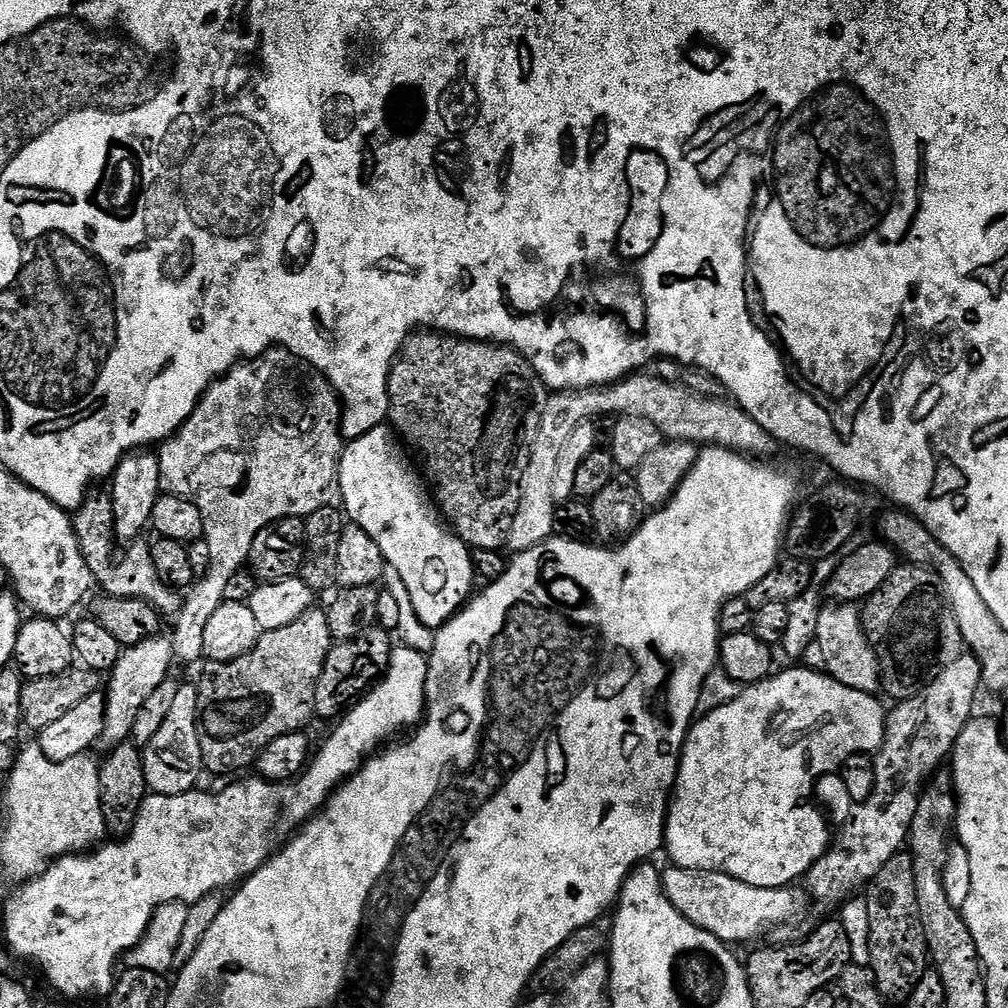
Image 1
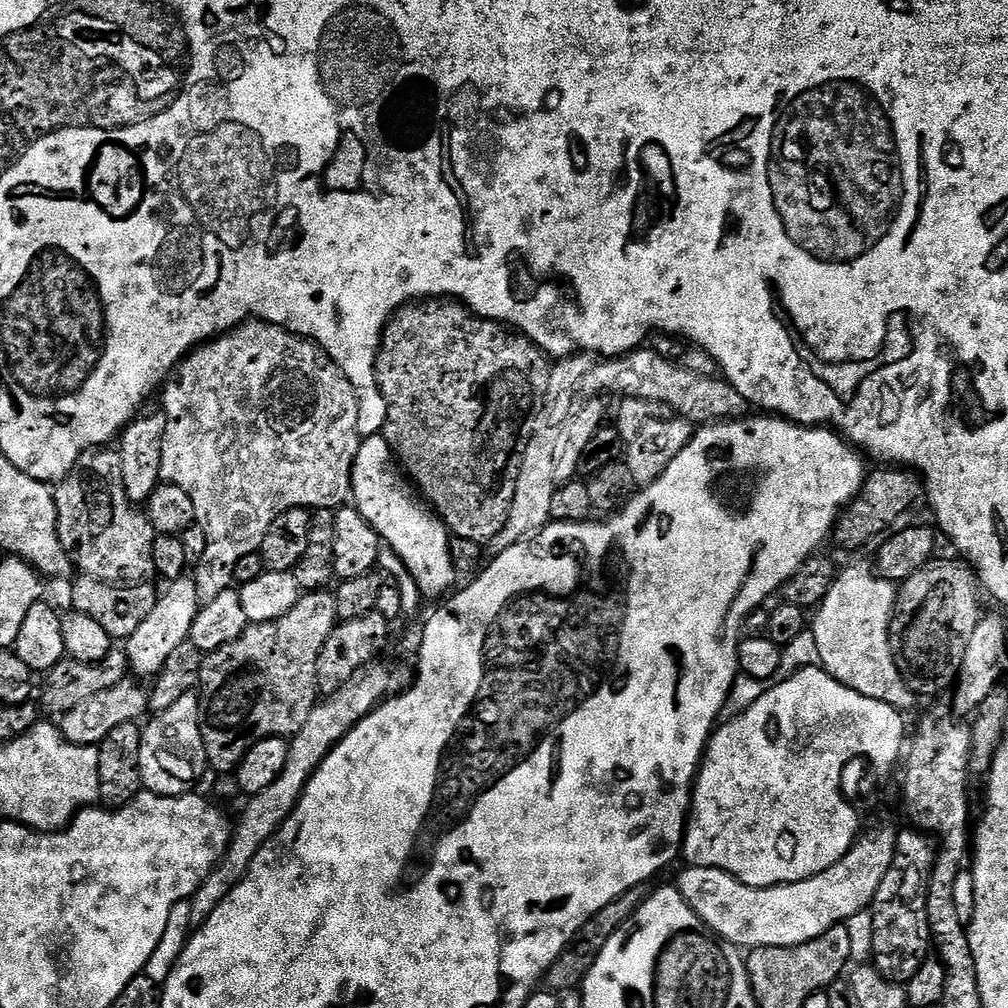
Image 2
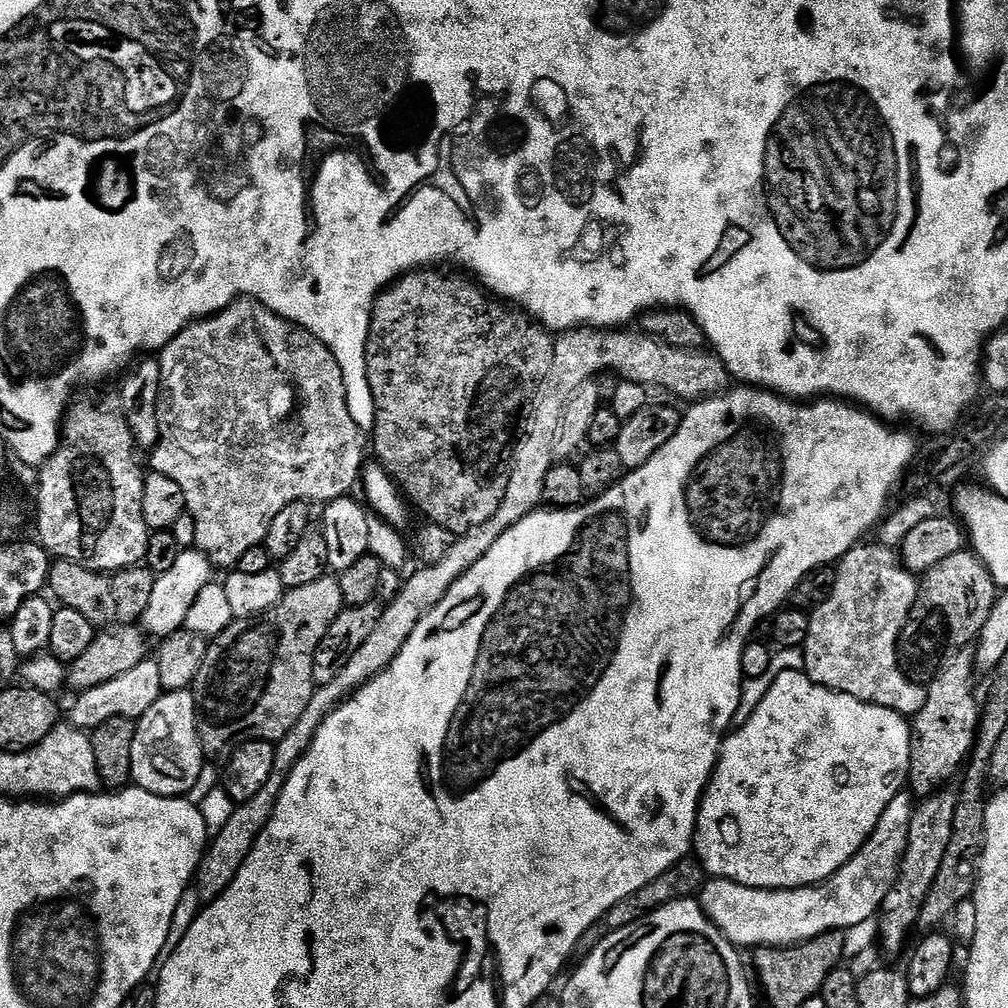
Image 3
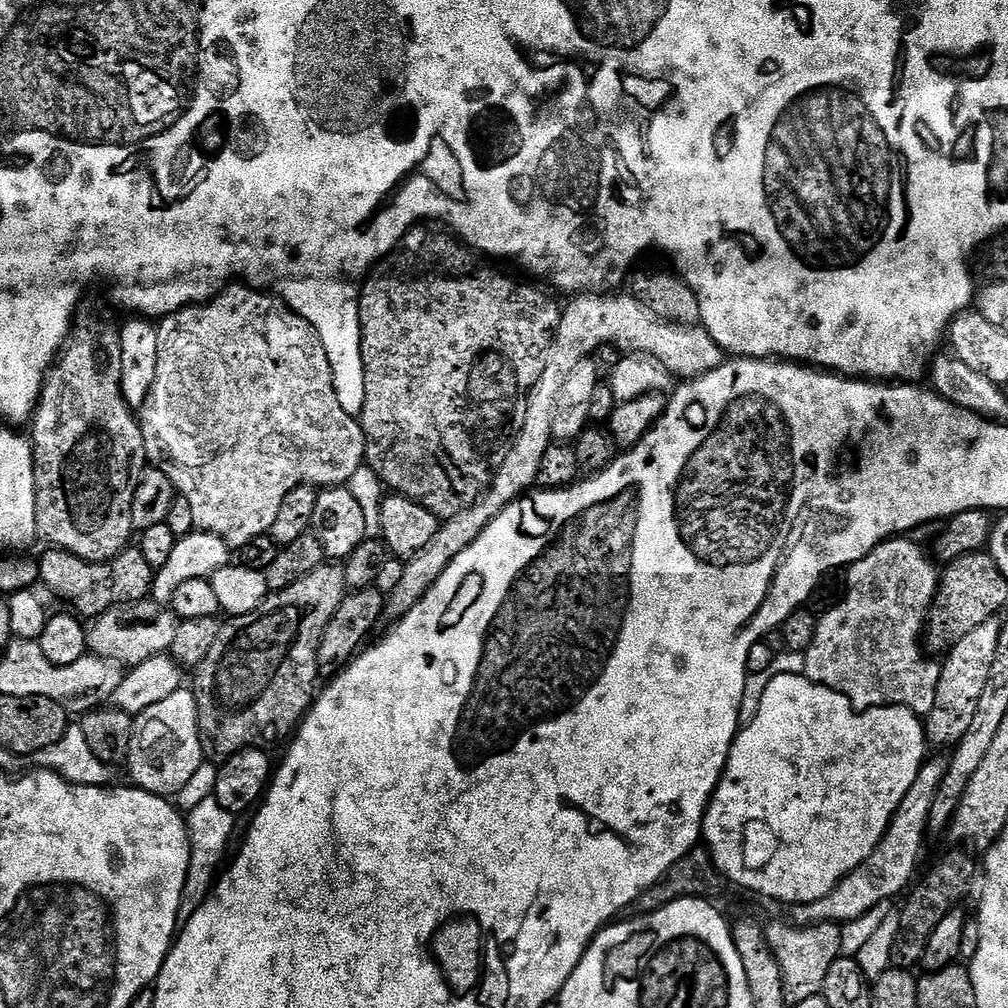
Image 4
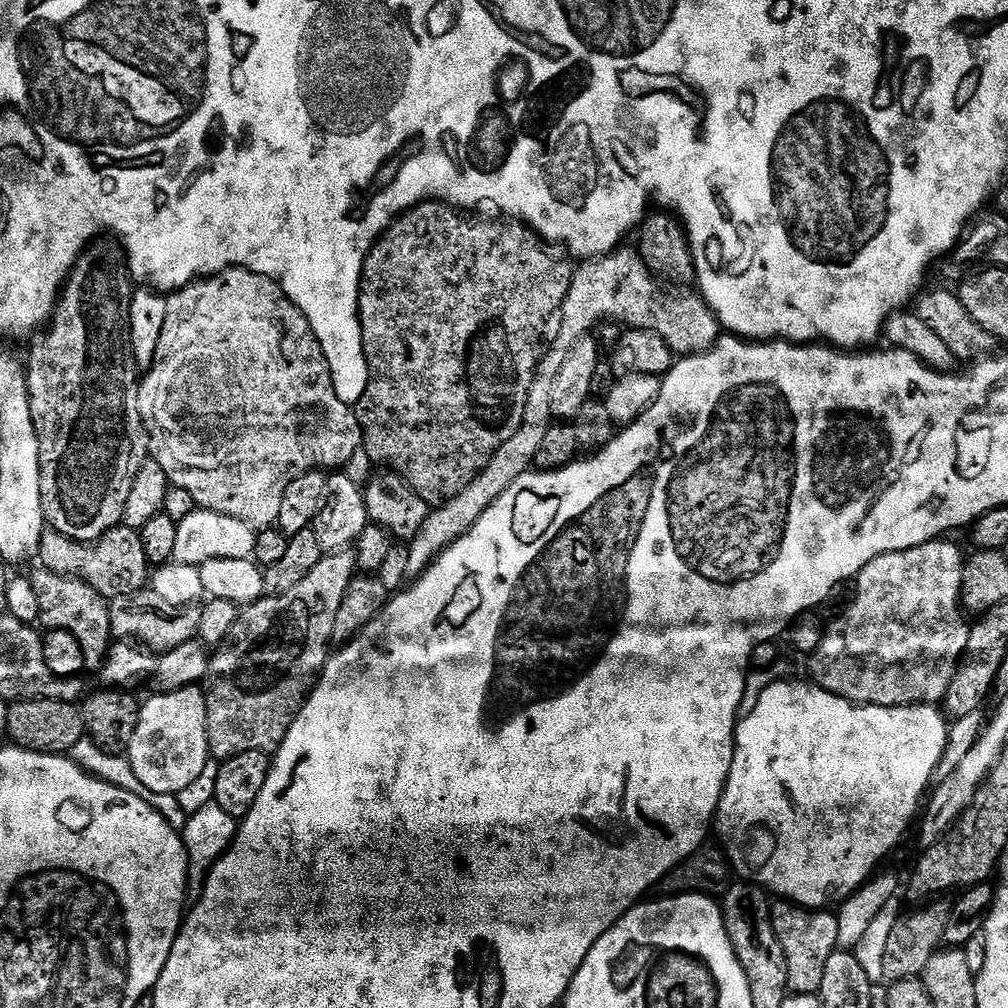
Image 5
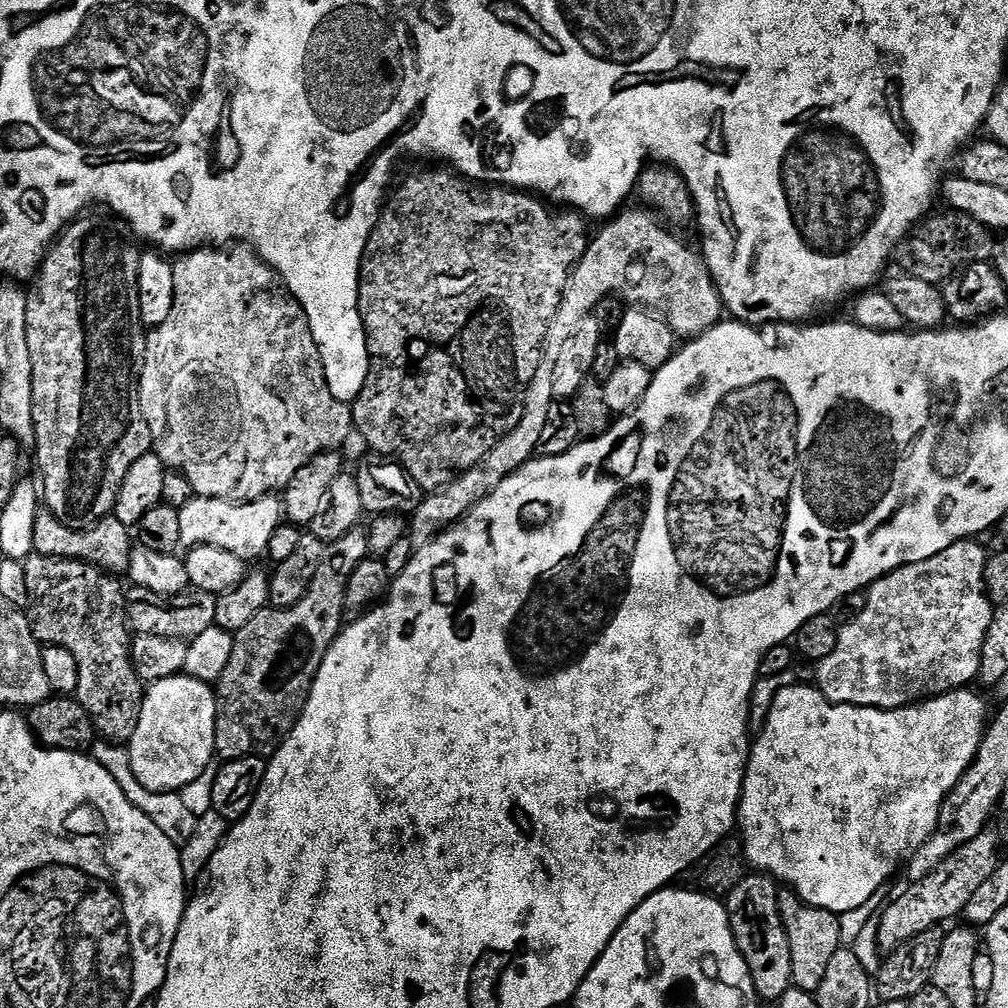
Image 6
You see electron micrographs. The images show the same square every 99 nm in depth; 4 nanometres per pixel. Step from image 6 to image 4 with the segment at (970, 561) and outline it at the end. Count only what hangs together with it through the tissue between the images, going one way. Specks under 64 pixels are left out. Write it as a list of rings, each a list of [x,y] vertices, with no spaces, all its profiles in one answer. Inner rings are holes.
[[[889,538],[882,541],[881,544],[873,550],[873,552],[862,557],[856,564],[851,565],[847,569],[848,589],[844,592],[844,597],[829,610],[825,616],[821,615],[816,622],[816,633],[814,634],[814,642],[810,642],[808,651],[803,653],[804,668],[803,675],[807,676],[814,684],[821,684],[830,690],[834,690],[838,694],[842,694],[849,702],[852,703],[853,709],[867,710],[869,708],[886,708],[895,706],[898,708],[908,708],[915,712],[917,716],[924,718],[930,710],[934,710],[934,694],[938,694],[938,678],[940,677],[940,664],[937,661],[927,660],[924,652],[920,649],[920,632],[925,631],[926,621],[928,618],[928,610],[932,606],[938,591],[938,572],[936,576],[937,565],[934,563],[933,557],[928,556],[915,544],[914,541],[908,540],[912,538]]]

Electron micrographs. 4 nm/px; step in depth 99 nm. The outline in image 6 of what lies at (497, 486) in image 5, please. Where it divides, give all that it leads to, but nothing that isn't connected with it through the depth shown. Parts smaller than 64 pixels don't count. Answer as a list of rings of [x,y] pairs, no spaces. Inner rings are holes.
[[[544,378],[532,380],[524,396],[523,414],[516,426],[505,434],[503,439],[497,442],[486,455],[477,462],[475,468],[468,469],[467,472],[459,473],[441,492],[436,492],[433,496],[425,495],[420,503],[416,505],[415,512],[410,516],[410,536],[416,542],[427,542],[433,536],[439,536],[449,526],[456,523],[460,517],[470,511],[478,501],[484,500],[496,488],[497,481],[480,481],[480,472],[487,468],[504,468],[508,472],[516,472],[523,464],[536,456],[538,438],[542,438],[542,426],[546,426],[546,418],[550,406],[554,403],[552,384]]]

